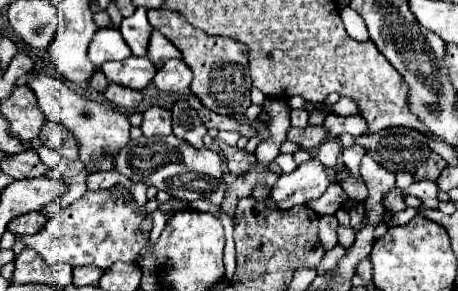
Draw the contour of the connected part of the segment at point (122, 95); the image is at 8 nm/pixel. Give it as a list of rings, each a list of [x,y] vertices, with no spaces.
[[[109,82],[109,86],[105,88],[103,96],[117,108],[125,108],[125,110],[135,110],[141,102],[141,92],[139,90],[133,90],[133,88],[127,88],[127,86],[121,86],[121,84],[115,84],[115,82]]]

